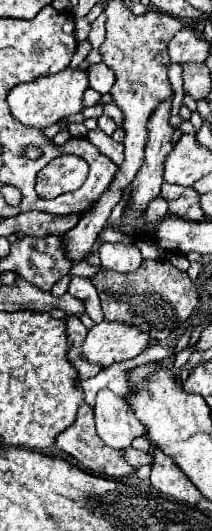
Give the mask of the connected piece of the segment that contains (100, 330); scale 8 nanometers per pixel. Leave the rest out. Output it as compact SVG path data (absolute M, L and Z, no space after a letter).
M102 321L88 331L88 337L82 345L82 355L88 363L106 369L116 361L128 361L138 357L144 351L148 339L150 337L144 335L138 327Z

